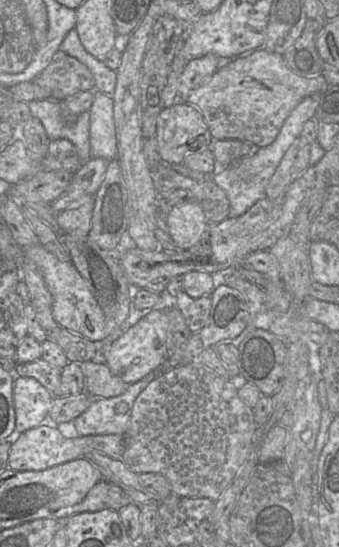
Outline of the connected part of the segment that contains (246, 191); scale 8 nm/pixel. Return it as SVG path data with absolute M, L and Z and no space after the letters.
M315 93L304 98L285 120L275 141L262 148L254 148L253 153L242 157L227 167L219 167L210 176L211 180L227 195L230 203L229 216L236 218L247 212L257 201L266 197L266 187L291 144L300 136L304 124L314 119L316 108L323 93Z

